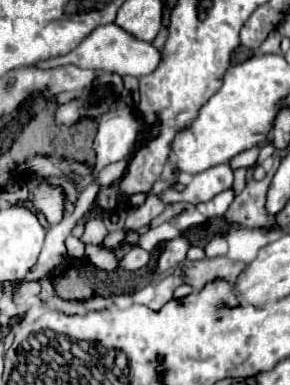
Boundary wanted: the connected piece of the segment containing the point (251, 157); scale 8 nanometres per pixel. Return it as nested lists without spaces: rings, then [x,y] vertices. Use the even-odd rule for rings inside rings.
[[[255,145],[255,147],[239,153],[237,157],[233,157],[233,159],[229,161],[229,165],[231,165],[233,169],[237,169],[237,167],[251,167],[251,165],[257,161],[257,157],[259,157],[259,147]]]

